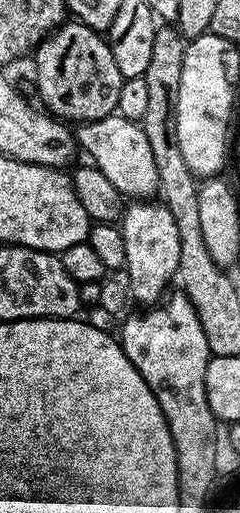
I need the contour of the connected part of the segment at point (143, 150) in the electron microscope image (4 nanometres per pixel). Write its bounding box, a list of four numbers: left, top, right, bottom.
[76,113,159,200]

